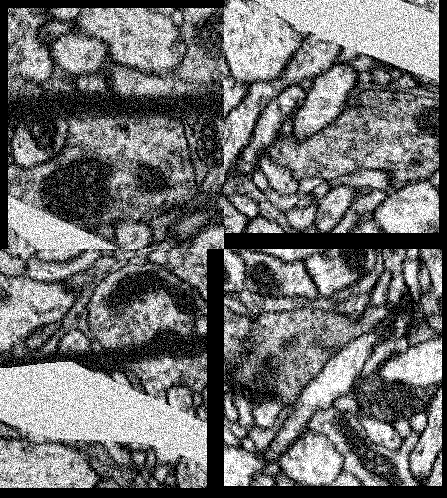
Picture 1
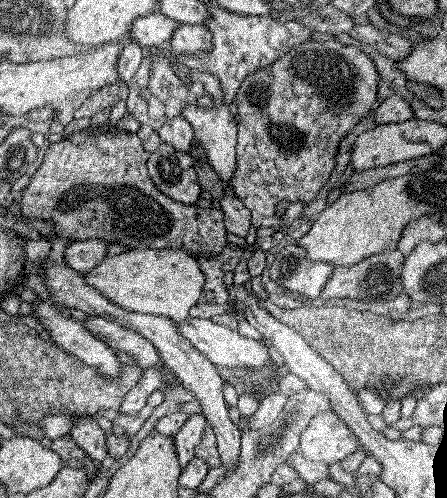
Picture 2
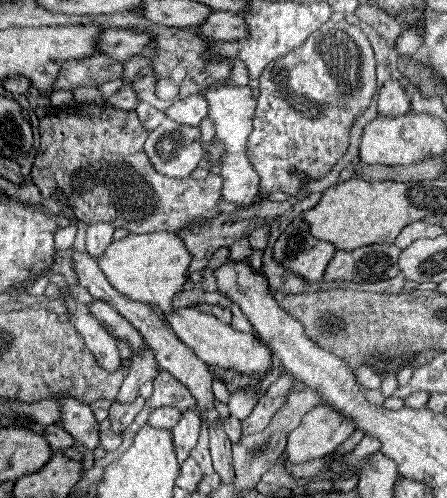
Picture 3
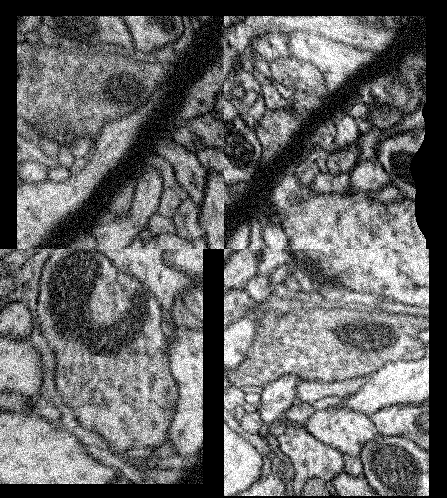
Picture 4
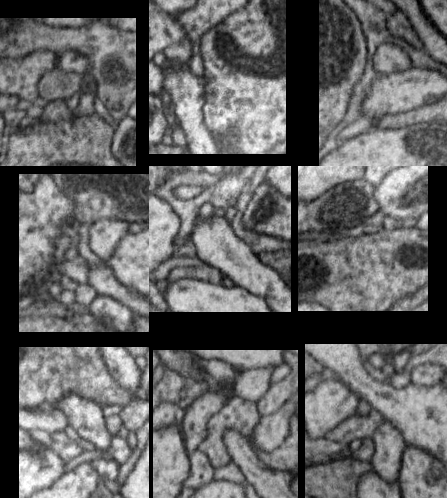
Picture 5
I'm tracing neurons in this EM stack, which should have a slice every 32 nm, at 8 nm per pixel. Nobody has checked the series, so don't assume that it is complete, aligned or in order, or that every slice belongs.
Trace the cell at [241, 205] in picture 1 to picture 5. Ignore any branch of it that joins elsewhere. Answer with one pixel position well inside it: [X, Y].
[167, 415]

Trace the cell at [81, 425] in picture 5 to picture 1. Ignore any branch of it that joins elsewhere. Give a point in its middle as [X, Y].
[332, 205]

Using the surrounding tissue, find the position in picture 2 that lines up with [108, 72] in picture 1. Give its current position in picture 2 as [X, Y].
[124, 43]

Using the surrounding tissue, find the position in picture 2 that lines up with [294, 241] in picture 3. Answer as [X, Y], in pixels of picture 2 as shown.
[287, 266]

